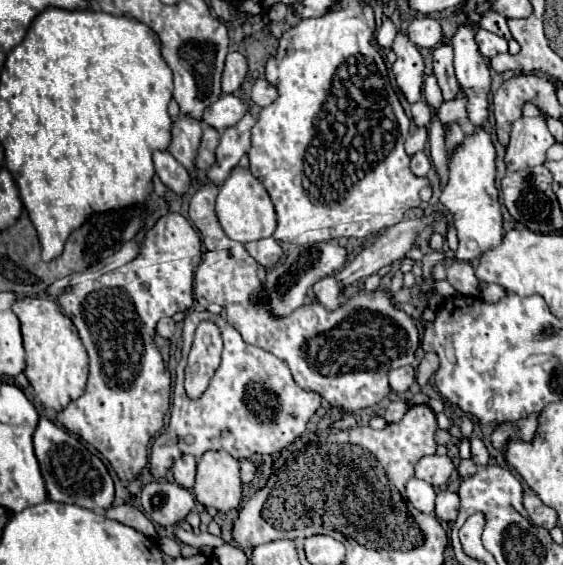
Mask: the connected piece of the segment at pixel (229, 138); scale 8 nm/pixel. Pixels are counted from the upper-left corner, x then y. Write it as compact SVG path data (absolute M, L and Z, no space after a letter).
M247 112L235 126L227 128L221 134L221 144L217 146L217 164L213 164L207 172L209 180L217 186L225 182L231 170L239 164L241 156L245 156L251 148L251 128L255 118Z

